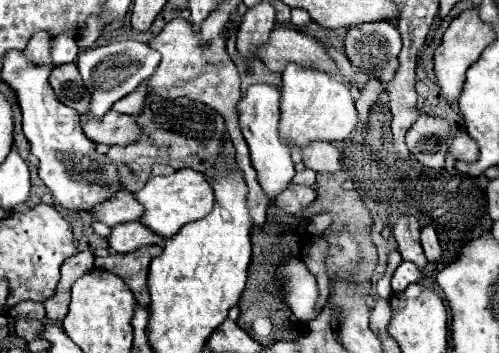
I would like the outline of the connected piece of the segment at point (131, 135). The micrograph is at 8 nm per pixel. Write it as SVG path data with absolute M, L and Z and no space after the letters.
M114 110L106 112L98 120L88 120L82 128L88 138L108 146L114 146L114 144L128 146L132 142L138 142L142 134L140 126L136 126L136 116L124 116Z

